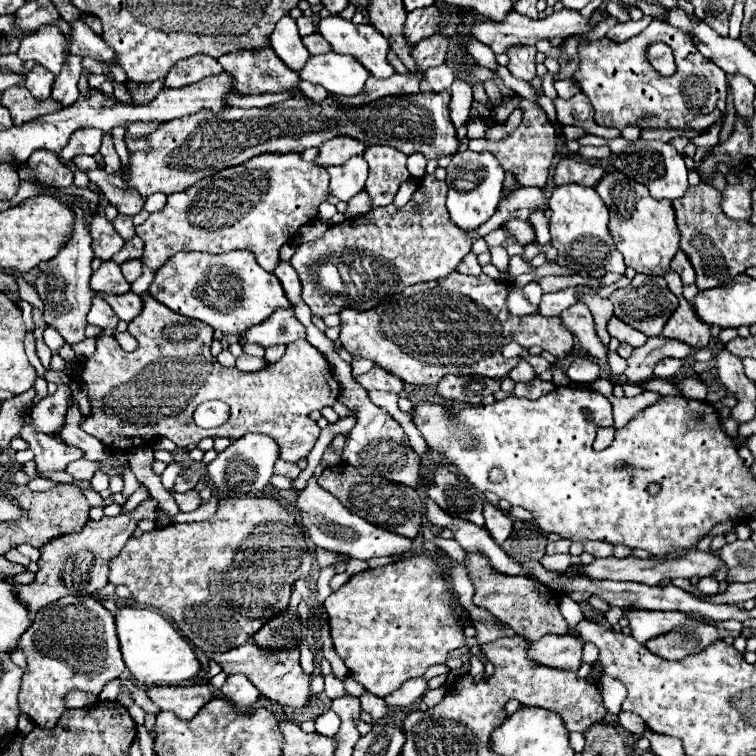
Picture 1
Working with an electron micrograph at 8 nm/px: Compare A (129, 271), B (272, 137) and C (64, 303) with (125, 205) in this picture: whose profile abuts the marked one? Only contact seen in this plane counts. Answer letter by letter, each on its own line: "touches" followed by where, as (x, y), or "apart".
A: apart
B: touches (131, 187)
C: apart

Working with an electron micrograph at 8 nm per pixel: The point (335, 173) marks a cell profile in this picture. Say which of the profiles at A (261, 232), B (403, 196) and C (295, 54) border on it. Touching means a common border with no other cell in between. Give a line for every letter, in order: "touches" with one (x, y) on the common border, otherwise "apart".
A: touches (328, 181)
B: apart
C: apart

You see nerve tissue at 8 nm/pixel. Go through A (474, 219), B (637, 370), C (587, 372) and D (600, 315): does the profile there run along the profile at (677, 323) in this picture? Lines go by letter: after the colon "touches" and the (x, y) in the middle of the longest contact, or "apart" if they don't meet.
A: apart
B: touches (679, 341)
C: apart
D: apart

